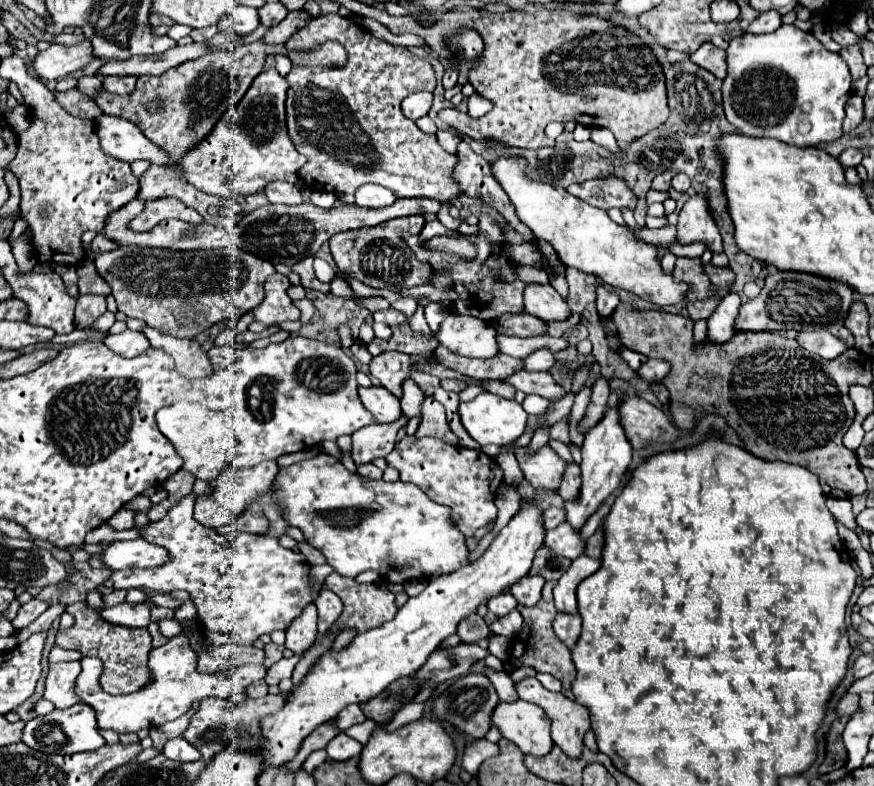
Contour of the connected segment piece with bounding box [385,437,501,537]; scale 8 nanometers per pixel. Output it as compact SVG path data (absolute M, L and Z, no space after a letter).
M403 437L385 457L385 461L389 467L395 467L399 471L401 481L415 483L431 501L449 505L453 509L453 519L457 527L467 537L471 537L479 527L497 517L497 507L493 499L501 485L501 469L483 451L453 447L435 437Z

